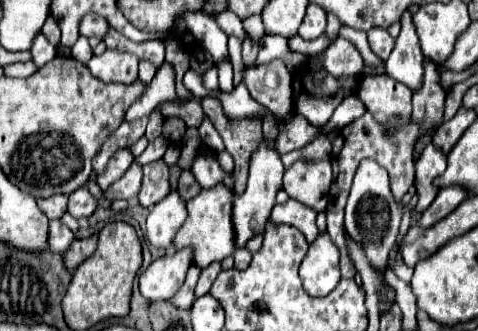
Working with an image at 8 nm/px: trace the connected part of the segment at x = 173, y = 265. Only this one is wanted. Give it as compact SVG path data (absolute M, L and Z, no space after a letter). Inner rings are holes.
M181 248L175 254L165 254L151 262L151 266L139 276L139 290L141 294L151 300L167 300L175 296L175 292L181 288L185 274L191 266L191 250Z

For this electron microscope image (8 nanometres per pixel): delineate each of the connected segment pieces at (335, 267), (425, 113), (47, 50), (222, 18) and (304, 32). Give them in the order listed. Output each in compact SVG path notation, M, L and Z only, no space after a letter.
M319 232L315 244L309 244L309 252L305 254L299 276L303 288L311 296L327 296L339 282L339 250L327 236L327 232Z
M425 58L423 68L423 84L419 92L413 92L413 120L421 122L421 134L441 124L445 102L445 90L441 86L441 74L437 66L433 64L433 60Z
M43 32L39 36L35 36L30 52L33 54L33 62L37 64L37 68L45 66L49 60L53 60L57 56L57 48L45 38Z
M225 10L225 12L217 12L217 14L211 14L215 18L215 22L219 24L219 28L229 34L229 36L237 36L239 40L245 40L249 34L247 30L243 28L243 20L239 20L233 12Z
M309 4L307 6L307 14L305 20L299 28L299 36L305 40L315 40L325 32L327 26L327 14L323 8L319 8L317 4Z

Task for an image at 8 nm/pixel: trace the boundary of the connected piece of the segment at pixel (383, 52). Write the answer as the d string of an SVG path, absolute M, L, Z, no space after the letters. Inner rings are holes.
M371 28L371 30L367 32L367 36L369 36L371 50L373 50L379 58L387 60L387 56L389 56L391 50L393 50L393 44L395 44L395 40L391 38L391 34L389 34L385 28Z

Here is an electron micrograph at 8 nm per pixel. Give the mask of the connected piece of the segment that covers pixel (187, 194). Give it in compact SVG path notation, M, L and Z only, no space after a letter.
M183 172L181 174L181 178L179 178L179 194L181 194L181 198L187 202L187 200L191 200L193 196L197 196L199 194L199 184L195 184L195 178L191 176L191 172Z

